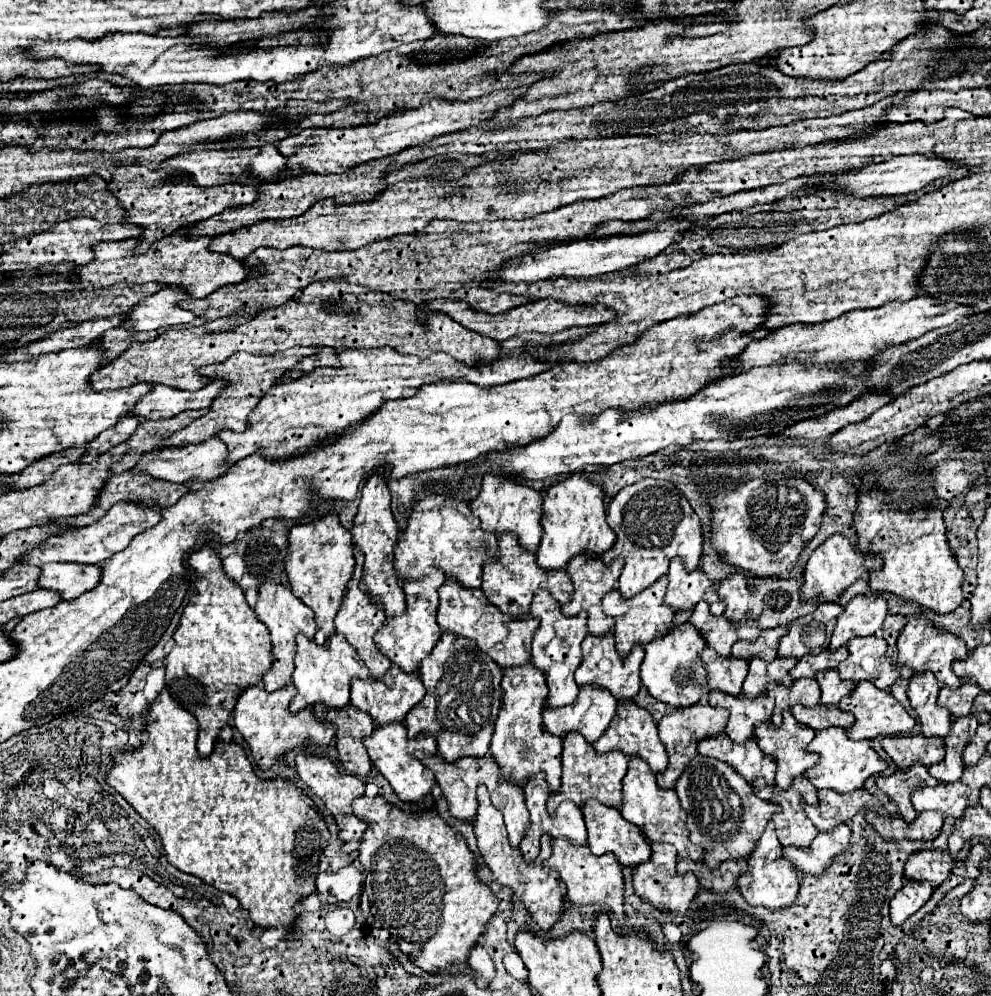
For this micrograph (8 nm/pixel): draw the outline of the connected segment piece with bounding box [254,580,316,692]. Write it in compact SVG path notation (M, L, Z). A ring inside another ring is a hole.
M268 580L268 584L262 584L258 588L258 602L256 602L256 614L260 622L266 624L270 632L270 642L272 642L272 668L264 674L262 686L268 692L276 692L292 682L292 672L294 672L294 652L296 652L296 636L302 632L308 638L314 638L316 632L316 622L314 614L306 604L302 604L290 590L290 586L276 584Z

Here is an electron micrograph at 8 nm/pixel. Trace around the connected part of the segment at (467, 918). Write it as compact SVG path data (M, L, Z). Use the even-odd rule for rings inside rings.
M360 796L352 802L352 808L354 814L368 824L360 846L360 864L366 876L364 890L370 898L370 912L376 922L390 930L400 950L426 972L438 972L438 968L442 970L452 964L466 964L472 946L494 916L498 900L494 892L476 878L478 862L468 850L464 836L448 826L434 808L408 814L382 796Z

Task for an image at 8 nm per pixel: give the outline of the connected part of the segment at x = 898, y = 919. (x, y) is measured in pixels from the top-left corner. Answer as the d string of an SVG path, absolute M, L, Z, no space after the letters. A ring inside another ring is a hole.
M908 880L890 900L890 920L894 926L904 924L914 912L918 912L928 898L932 896L934 888L924 882L914 882Z

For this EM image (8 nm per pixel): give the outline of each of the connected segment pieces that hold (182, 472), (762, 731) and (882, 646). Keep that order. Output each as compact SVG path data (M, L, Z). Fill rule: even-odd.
M218 438L200 442L200 444L188 444L184 448L158 448L158 450L144 454L130 472L148 474L150 478L156 478L156 480L168 480L168 482L180 482L180 484L188 480L208 482L208 480L222 476L228 470L228 466L224 464L226 454L228 454L226 446Z
M786 708L782 712L782 724L780 728L776 728L774 724L756 724L756 740L758 740L758 746L764 750L764 754L772 754L776 758L776 786L780 790L786 790L790 784L792 784L792 778L796 774L804 774L806 768L814 766L818 756L816 754L810 754L806 752L806 746L812 742L812 738L816 736L816 732L804 724L800 724L790 708Z
M864 636L848 640L850 656L838 666L838 672L846 680L868 680L882 690L888 690L900 676L898 668L886 658L886 640L878 636Z

